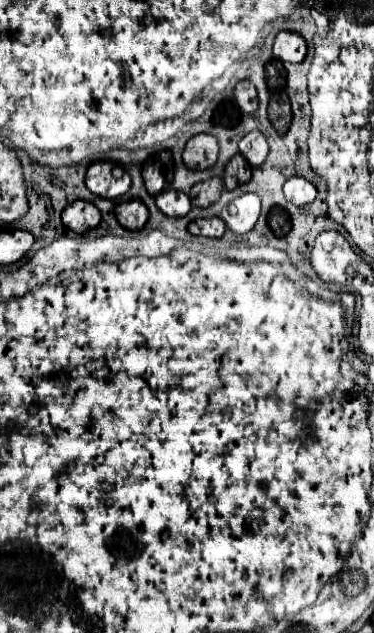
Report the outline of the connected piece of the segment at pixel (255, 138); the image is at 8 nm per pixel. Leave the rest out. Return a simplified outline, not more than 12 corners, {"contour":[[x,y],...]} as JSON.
{"contour":[[260,131],[244,135],[240,153],[252,167],[268,155],[266,137]]}

